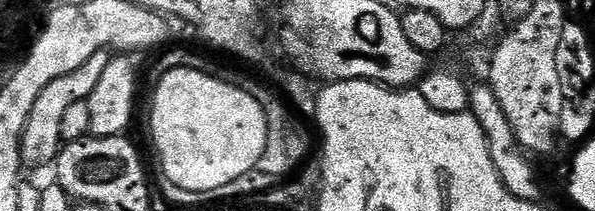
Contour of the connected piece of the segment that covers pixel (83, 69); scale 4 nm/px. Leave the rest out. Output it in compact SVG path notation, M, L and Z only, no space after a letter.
M108 50L95 53L95 57L91 57L83 65L79 65L79 69L75 69L75 73L67 73L67 77L59 77L55 81L51 81L51 85L47 85L47 89L43 89L43 93L39 93L35 106L31 109L31 117L21 135L21 158L26 164L45 163L48 159L49 162L56 160L57 153L63 146L59 133L59 124L63 122L63 112L71 105L75 105L75 101L88 100L95 85L99 85L99 77L103 77L103 69L109 64L110 58Z

